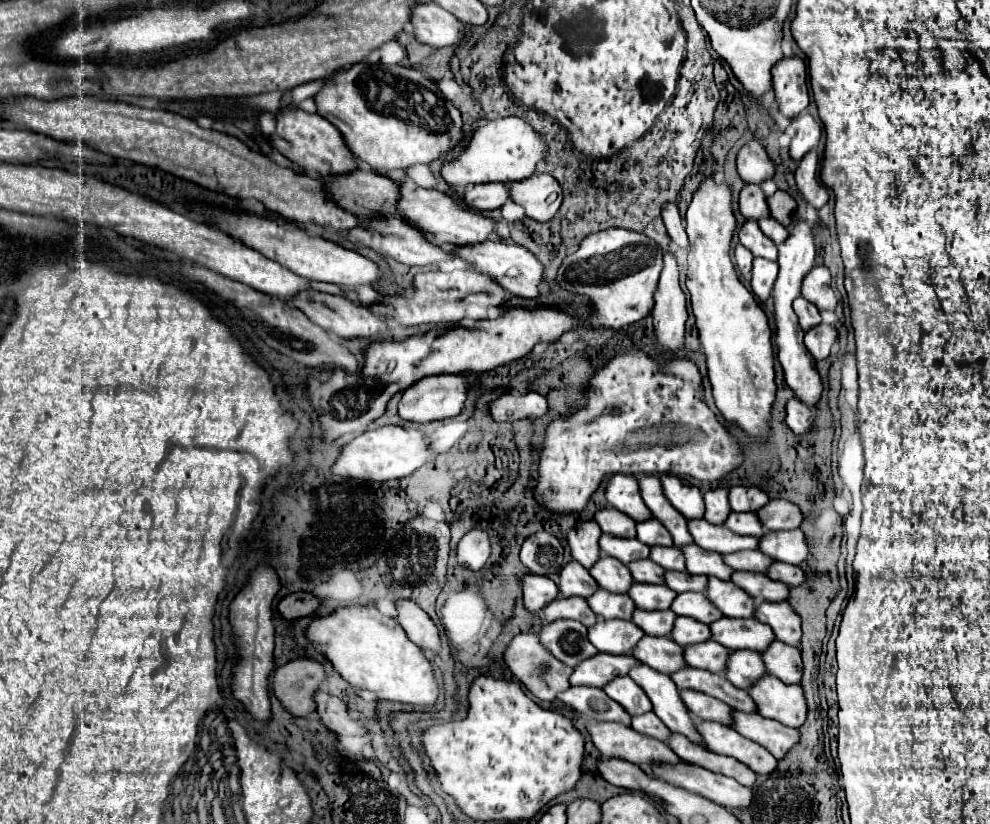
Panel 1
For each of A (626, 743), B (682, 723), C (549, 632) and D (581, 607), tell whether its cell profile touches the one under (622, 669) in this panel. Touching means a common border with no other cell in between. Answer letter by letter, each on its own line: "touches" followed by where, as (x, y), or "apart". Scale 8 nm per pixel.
A: apart
B: touches (632, 667)
C: touches (585, 659)
D: apart

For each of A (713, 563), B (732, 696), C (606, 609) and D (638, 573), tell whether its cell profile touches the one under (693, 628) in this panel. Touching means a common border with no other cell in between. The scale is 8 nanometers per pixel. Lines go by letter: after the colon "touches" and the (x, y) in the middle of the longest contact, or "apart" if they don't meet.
A: apart
B: apart
C: apart
D: apart

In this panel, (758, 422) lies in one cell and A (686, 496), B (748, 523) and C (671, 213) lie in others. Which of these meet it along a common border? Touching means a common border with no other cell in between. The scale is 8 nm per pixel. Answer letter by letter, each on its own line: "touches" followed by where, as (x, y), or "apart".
A: apart
B: apart
C: touches (686, 232)

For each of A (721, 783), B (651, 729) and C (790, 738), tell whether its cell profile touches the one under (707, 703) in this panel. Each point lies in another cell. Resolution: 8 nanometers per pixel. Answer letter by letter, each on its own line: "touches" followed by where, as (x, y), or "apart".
A: apart
B: apart
C: touches (732, 718)

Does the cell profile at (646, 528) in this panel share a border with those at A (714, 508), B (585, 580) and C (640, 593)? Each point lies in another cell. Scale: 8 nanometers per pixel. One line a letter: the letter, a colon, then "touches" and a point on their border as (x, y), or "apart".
A: apart
B: apart
C: apart

